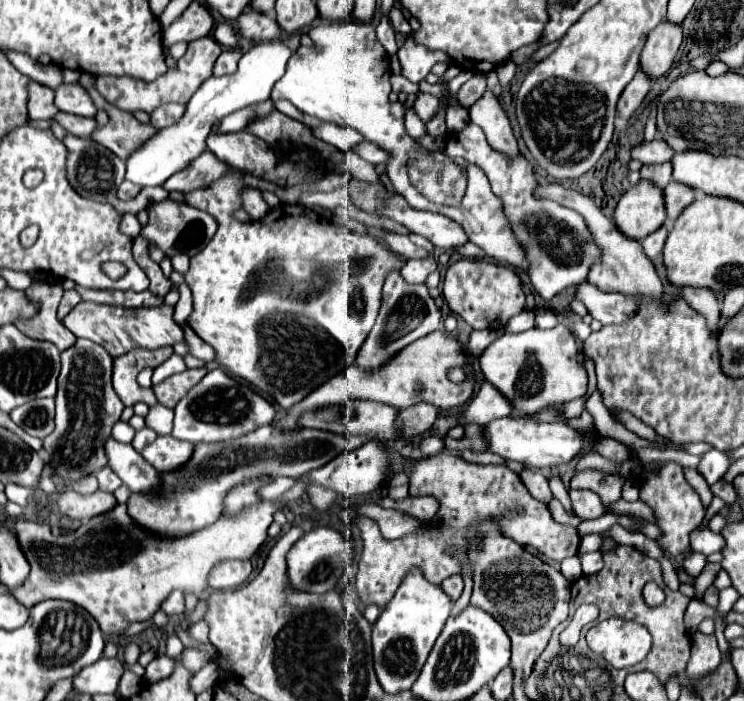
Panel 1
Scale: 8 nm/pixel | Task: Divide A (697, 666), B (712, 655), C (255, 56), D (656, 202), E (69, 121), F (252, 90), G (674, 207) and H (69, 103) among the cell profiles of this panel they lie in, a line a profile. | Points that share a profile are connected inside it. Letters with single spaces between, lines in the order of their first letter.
A B
C F
D
E
G
H

